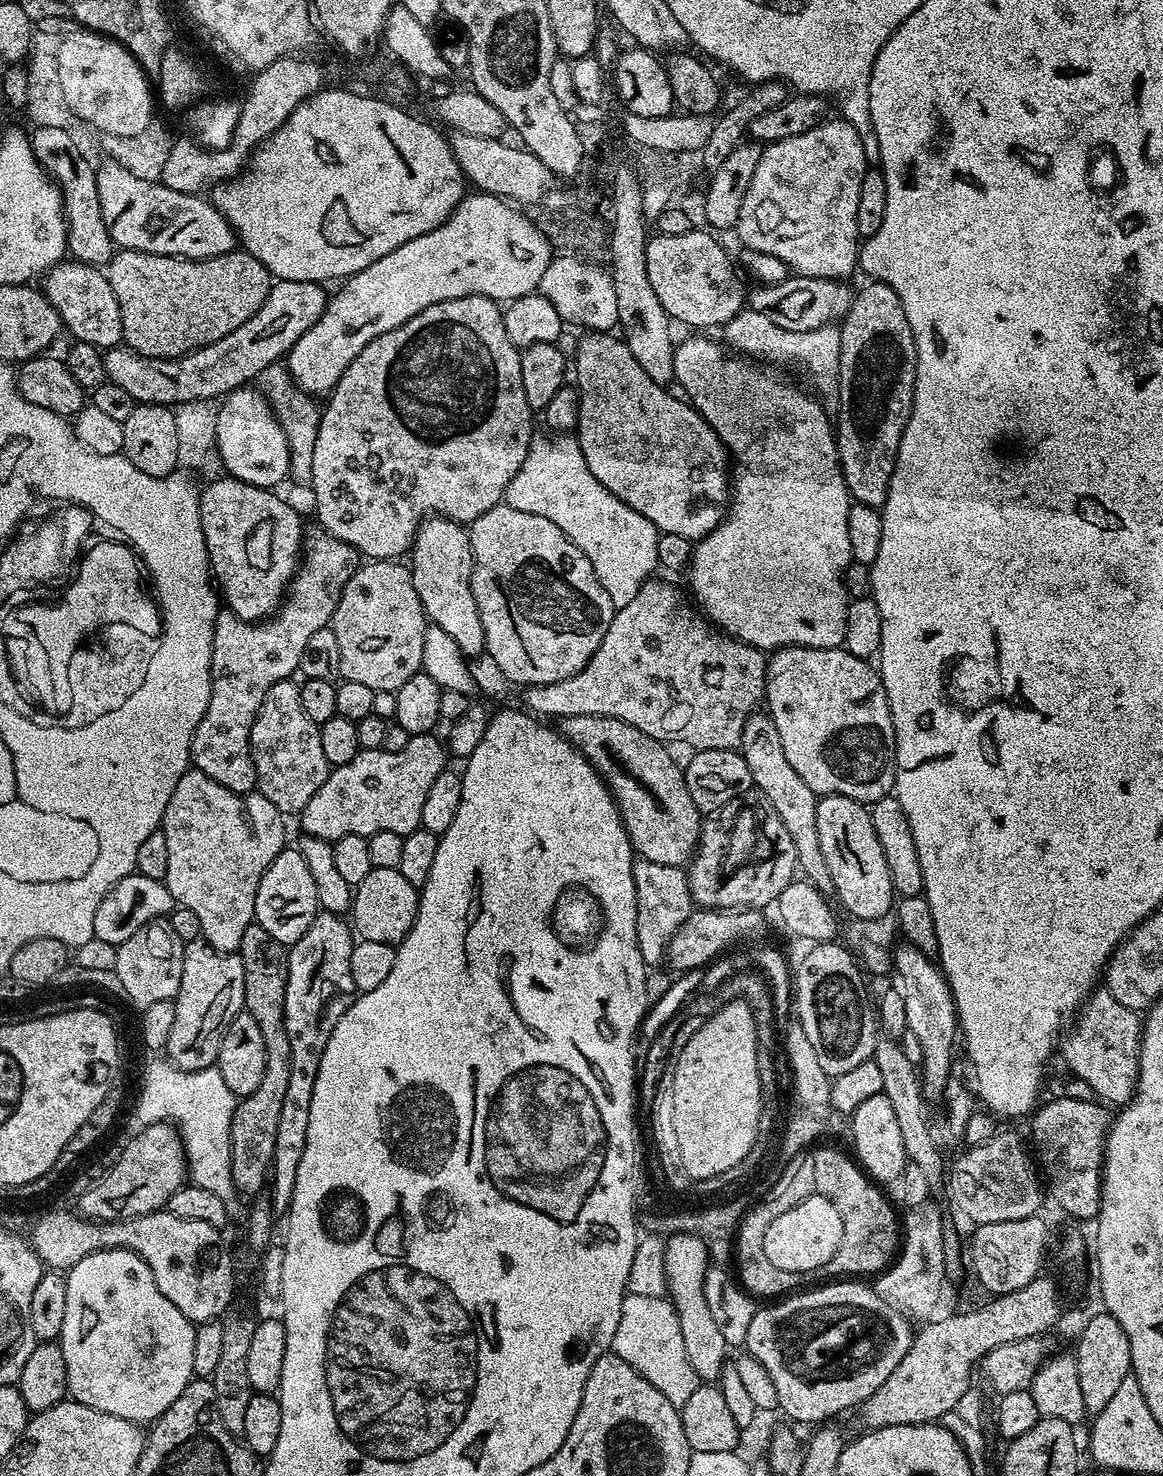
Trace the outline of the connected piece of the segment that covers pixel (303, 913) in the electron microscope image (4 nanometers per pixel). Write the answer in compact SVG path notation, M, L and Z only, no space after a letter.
M285 847L283 852L270 862L268 869L262 874L262 882L258 882L258 890L254 898L256 907L255 923L270 934L279 944L291 946L306 934L310 922L314 922L318 905L316 902L316 887L310 870L306 867L306 858L295 847Z

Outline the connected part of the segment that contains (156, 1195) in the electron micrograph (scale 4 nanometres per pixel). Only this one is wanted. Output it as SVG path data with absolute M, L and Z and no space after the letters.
M145 1124L140 1133L120 1152L120 1157L112 1164L112 1169L97 1182L93 1188L88 1188L80 1196L79 1215L85 1220L129 1220L142 1214L159 1212L167 1205L168 1200L177 1190L184 1187L188 1176L188 1159L184 1157L184 1145L173 1125Z

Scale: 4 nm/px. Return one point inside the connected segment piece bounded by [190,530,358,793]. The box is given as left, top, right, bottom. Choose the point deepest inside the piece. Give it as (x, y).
(248, 657)

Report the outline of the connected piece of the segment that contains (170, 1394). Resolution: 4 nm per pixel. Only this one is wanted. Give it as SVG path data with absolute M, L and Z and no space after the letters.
M107 1248L82 1258L66 1272L66 1319L59 1343L66 1354L68 1396L79 1404L133 1420L144 1426L154 1422L186 1390L194 1378L195 1327L186 1314L158 1290L150 1266L137 1252Z

